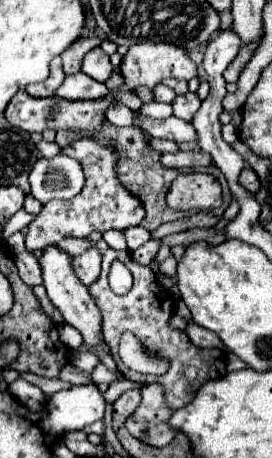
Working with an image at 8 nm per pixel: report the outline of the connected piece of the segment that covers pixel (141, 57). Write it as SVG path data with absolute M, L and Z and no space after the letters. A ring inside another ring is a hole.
M140 42L128 48L128 54L122 60L122 76L124 76L124 90L134 90L136 86L150 86L154 88L156 82L162 82L164 78L182 78L192 80L198 76L196 64L190 60L186 50L180 46L164 44L164 42Z

